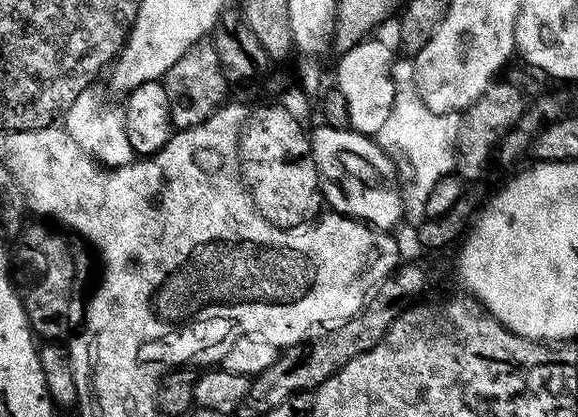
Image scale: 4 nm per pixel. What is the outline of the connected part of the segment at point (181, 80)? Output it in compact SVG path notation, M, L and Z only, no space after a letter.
M201 42L190 46L174 66L162 77L166 98L170 98L170 118L173 129L193 128L213 116L225 103L230 81L218 58L215 43Z

